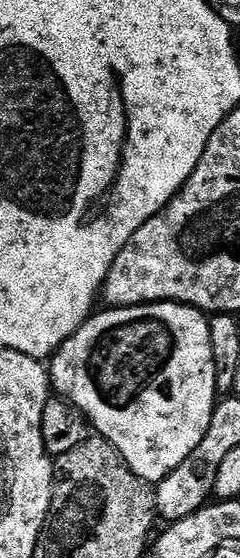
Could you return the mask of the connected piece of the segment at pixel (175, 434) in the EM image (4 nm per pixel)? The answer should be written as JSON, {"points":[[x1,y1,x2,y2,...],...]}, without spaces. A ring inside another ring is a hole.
{"points":[[153,301,146,305,108,307,105,310,105,313,97,312,89,317,84,326,62,348,52,354,50,358,50,385,55,392,57,389,56,393,63,400,71,402,85,414,91,428,120,452,120,458,132,468,134,475,138,475,143,481,158,483,163,477,170,475,170,471,179,467,192,454,194,447,198,447,198,443,202,443,202,439,210,427,212,413,216,409,218,400,216,364,210,343,209,318,201,310,195,309,194,306,180,305,177,301]]}

